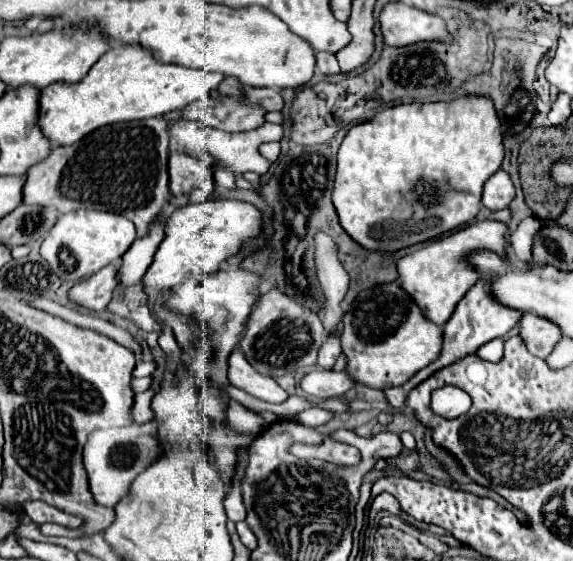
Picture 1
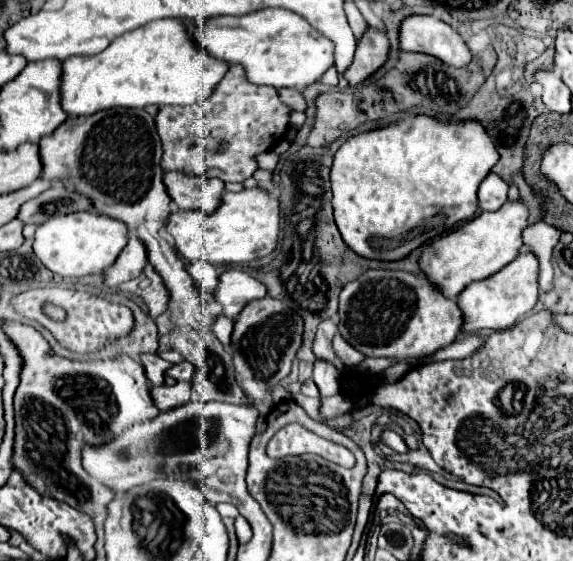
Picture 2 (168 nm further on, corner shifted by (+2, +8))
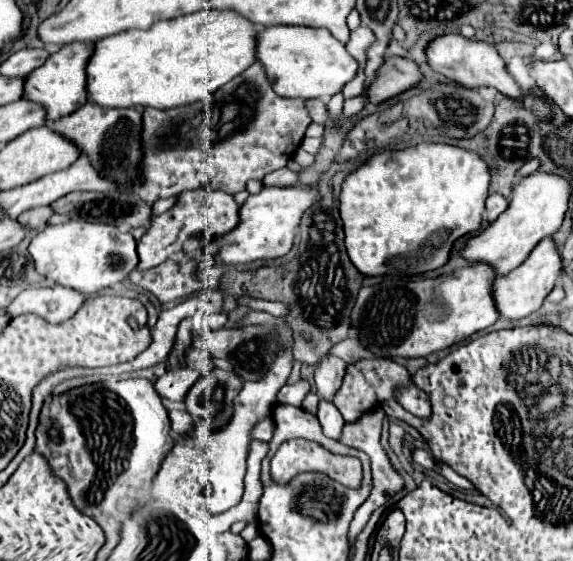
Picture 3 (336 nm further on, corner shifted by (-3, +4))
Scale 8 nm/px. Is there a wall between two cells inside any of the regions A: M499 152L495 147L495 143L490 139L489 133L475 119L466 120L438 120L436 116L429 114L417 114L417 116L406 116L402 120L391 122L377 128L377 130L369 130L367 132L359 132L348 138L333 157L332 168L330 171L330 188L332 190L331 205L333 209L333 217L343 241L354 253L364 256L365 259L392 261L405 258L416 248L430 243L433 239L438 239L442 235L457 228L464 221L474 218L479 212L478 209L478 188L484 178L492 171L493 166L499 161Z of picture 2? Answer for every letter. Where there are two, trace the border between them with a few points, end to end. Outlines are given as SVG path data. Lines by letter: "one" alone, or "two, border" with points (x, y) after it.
A: one

